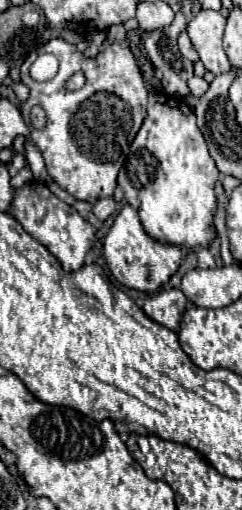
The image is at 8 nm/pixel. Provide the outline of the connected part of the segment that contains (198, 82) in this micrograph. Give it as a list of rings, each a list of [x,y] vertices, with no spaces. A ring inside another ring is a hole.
[[[191,77],[189,79],[189,89],[191,89],[193,97],[201,97],[209,89],[209,83],[203,77]]]

